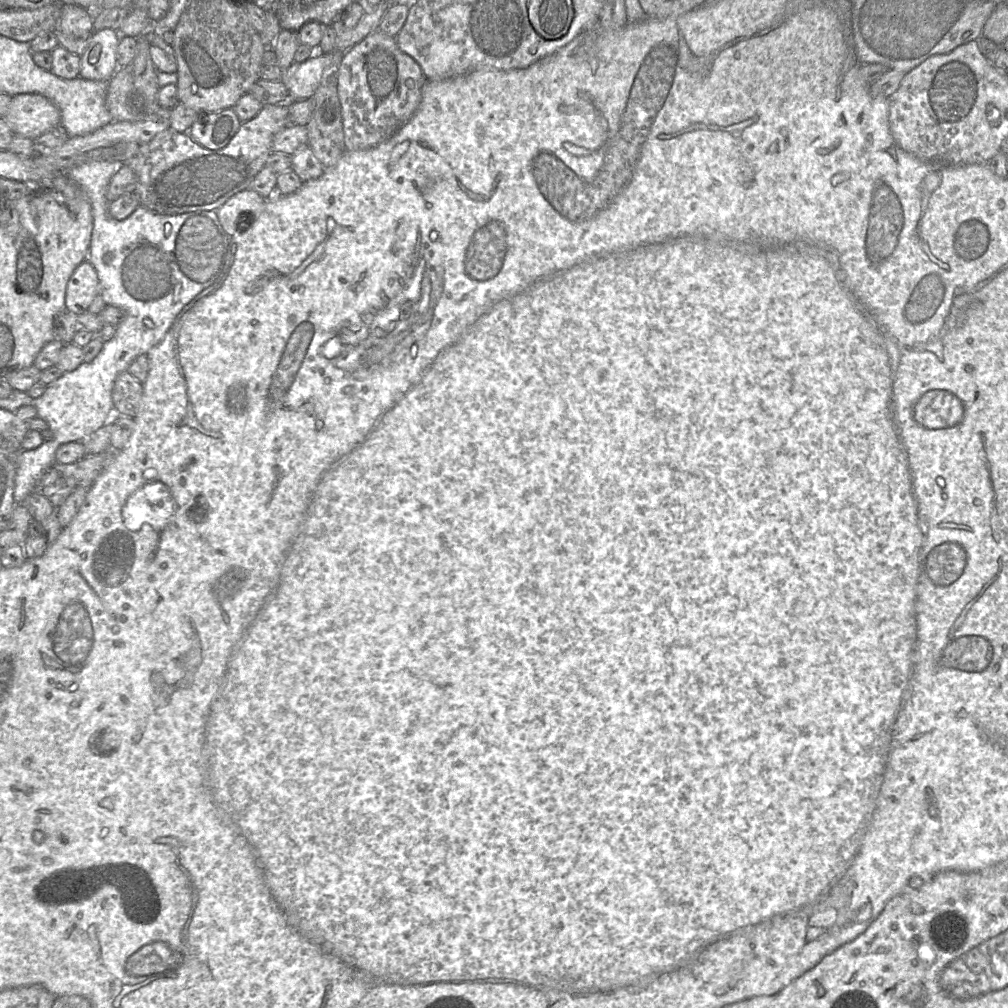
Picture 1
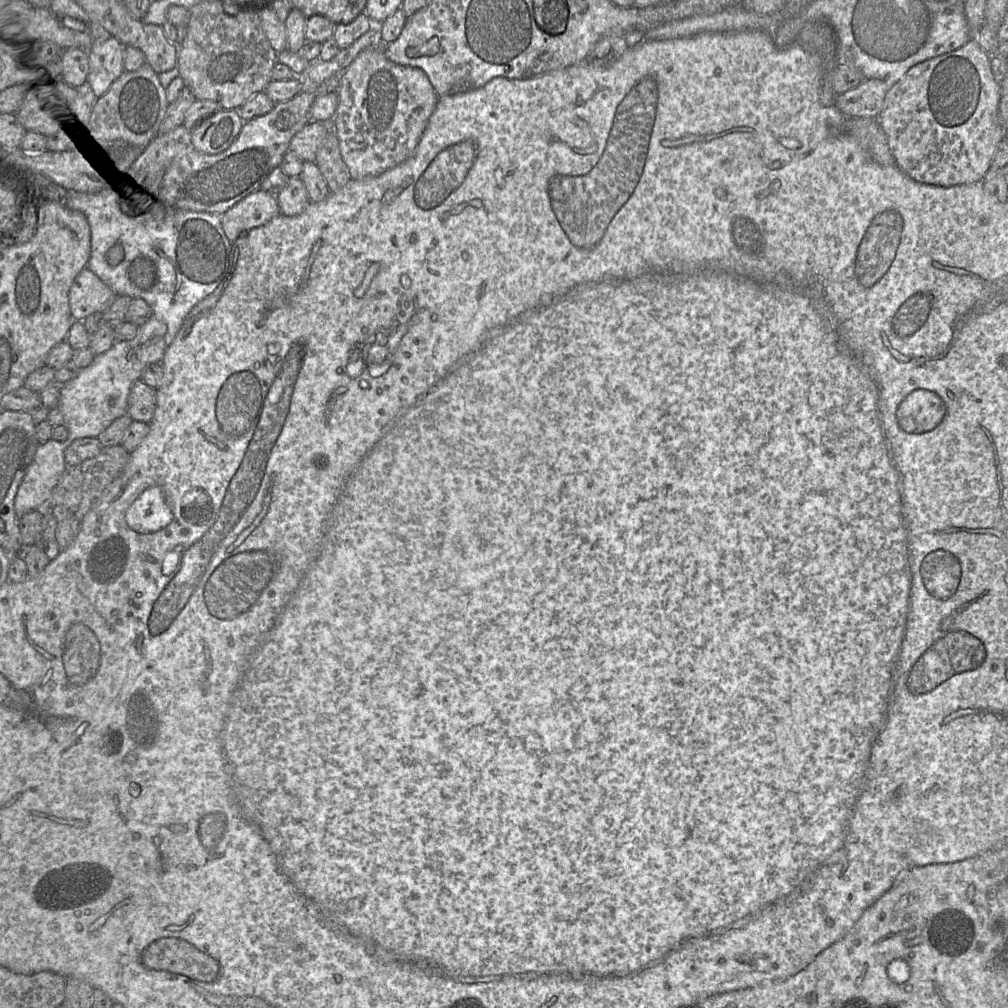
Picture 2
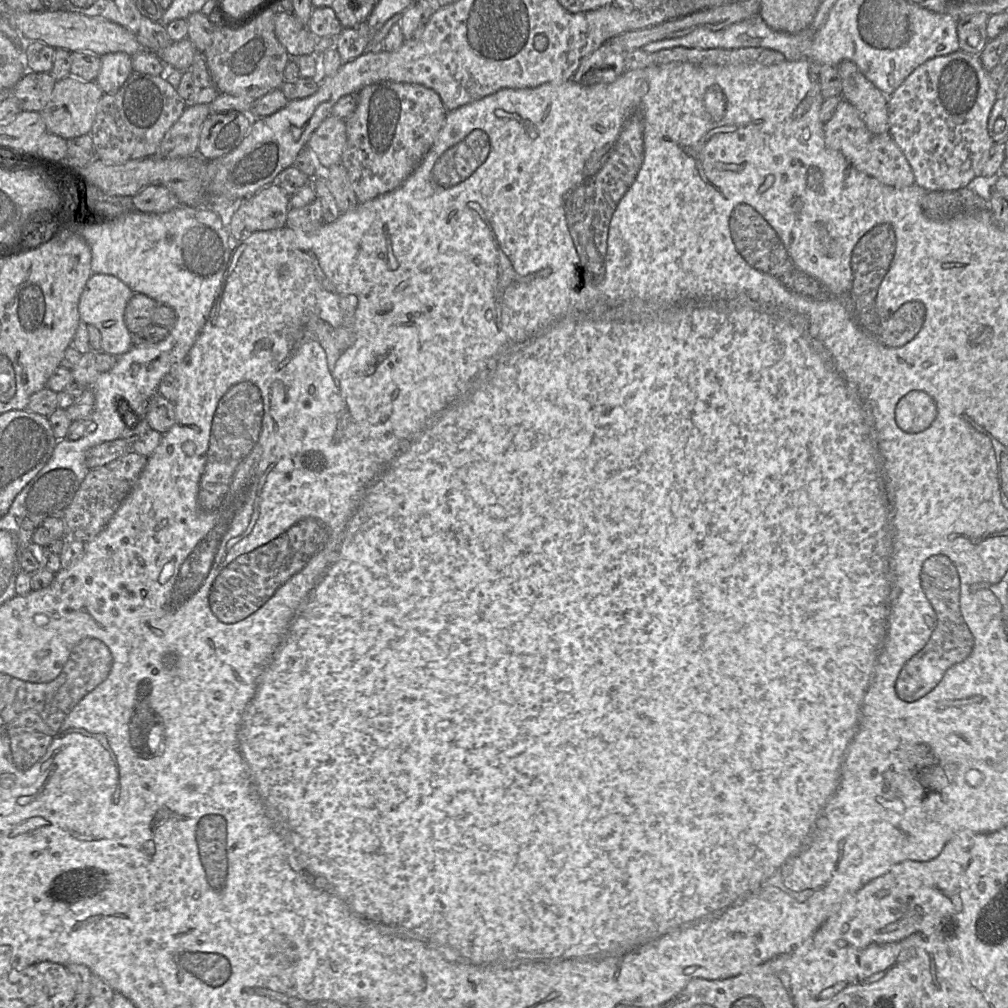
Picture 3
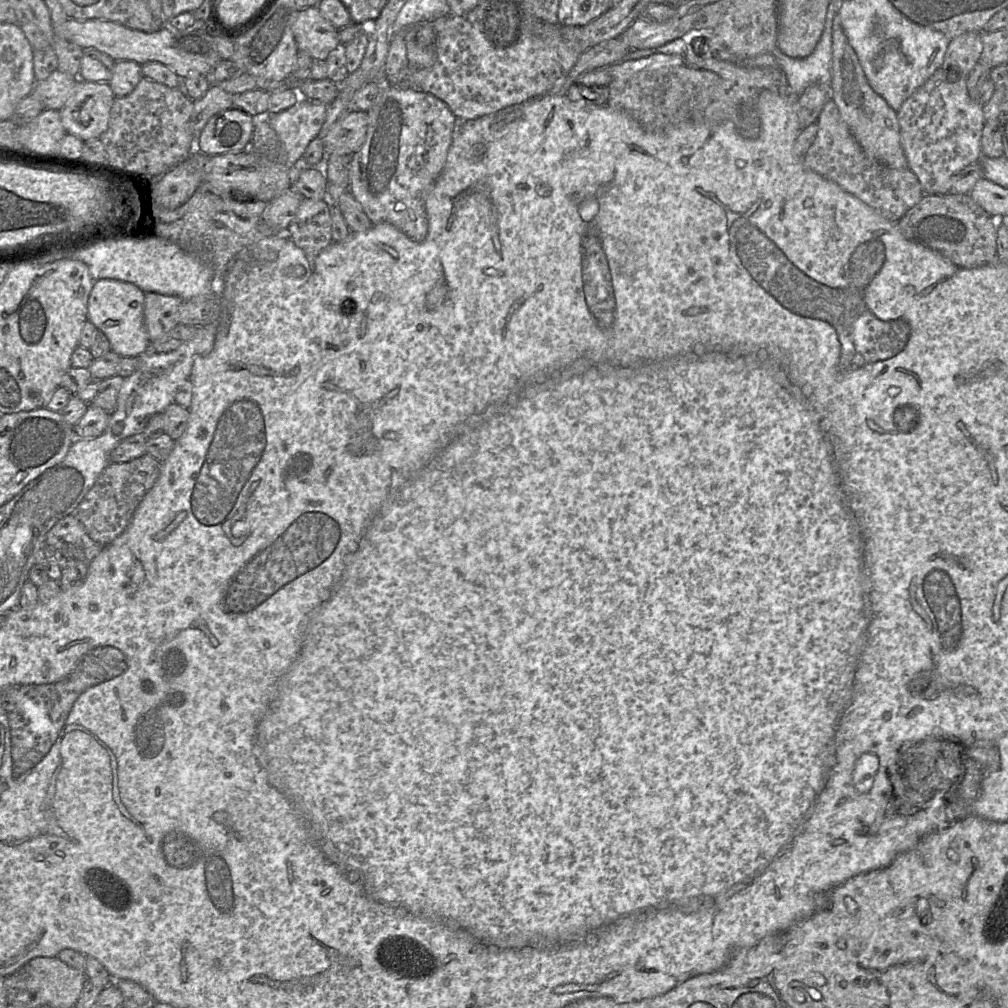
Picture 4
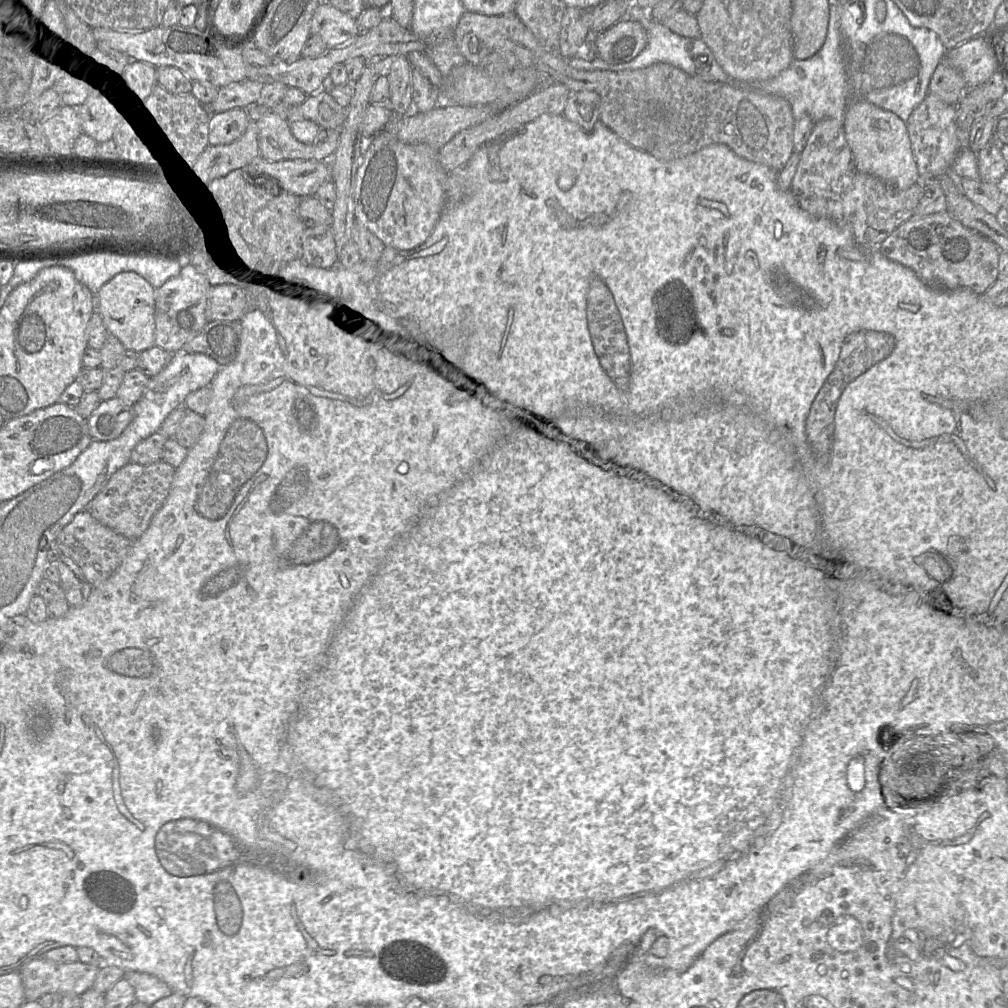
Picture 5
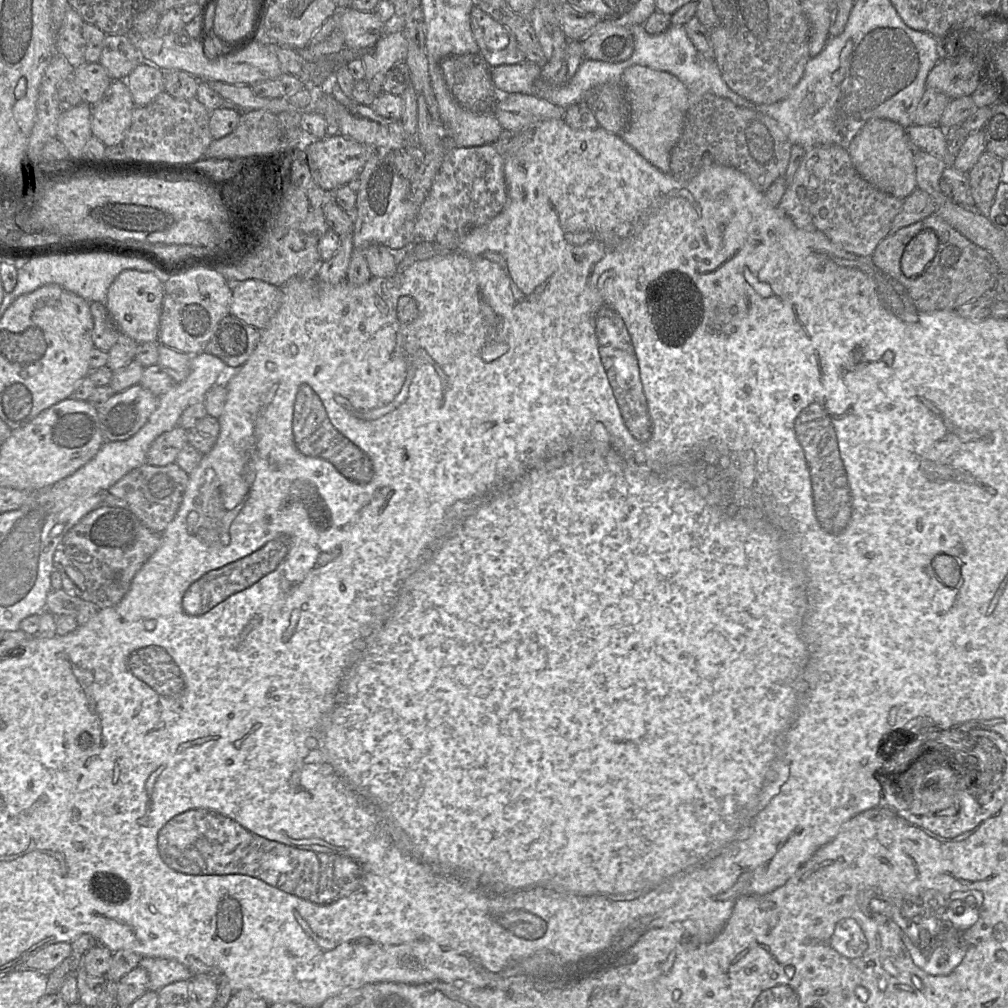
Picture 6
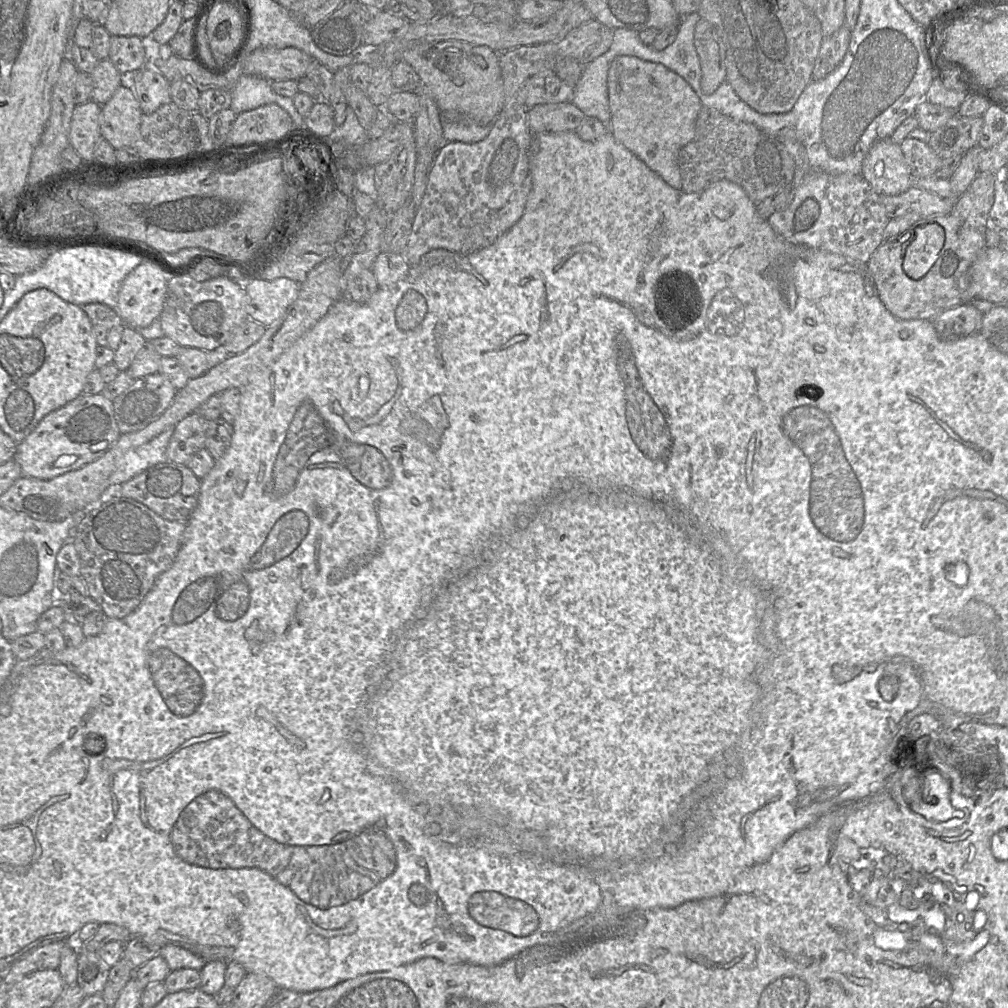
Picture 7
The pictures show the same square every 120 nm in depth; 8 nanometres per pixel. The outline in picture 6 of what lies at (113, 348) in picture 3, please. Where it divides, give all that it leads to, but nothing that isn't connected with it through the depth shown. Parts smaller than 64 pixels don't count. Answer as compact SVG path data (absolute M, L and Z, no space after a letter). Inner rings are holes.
M138 270L122 271L110 285L106 306L121 334L138 344L158 341L163 302L163 276Z

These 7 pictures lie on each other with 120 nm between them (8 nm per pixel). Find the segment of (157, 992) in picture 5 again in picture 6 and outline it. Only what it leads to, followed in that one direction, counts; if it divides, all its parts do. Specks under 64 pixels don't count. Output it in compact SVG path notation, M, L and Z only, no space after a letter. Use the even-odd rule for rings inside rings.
M142 957L139 967L143 967L149 976L148 990L158 992L164 986L181 980L190 980L193 977L191 971L182 963L167 958Z

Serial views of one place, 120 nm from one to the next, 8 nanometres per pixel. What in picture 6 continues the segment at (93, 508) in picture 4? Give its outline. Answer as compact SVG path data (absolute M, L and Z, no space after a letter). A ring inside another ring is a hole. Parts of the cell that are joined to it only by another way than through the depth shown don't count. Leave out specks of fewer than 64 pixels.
M176 463L166 466L152 466L144 464L133 469L107 492L102 505L114 506L131 511L147 528L163 533L175 518L184 498L189 474Z

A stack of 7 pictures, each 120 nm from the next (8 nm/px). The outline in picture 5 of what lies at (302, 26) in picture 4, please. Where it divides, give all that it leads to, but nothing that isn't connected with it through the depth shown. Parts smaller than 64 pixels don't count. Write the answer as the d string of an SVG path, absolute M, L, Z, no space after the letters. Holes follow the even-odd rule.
M323 3L316 9L310 31L311 35L319 35L329 49L342 47L362 33L356 19L329 3Z

